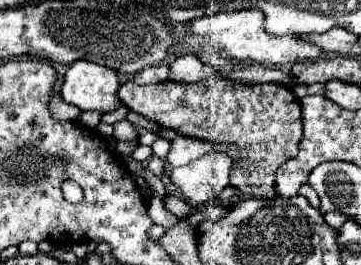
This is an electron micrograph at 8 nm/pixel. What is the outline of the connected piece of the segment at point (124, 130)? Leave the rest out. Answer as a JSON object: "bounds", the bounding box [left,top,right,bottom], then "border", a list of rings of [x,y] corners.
{"bounds":[114,120,138,142],"border":[[[120,120],[120,122],[114,124],[114,138],[126,140],[126,142],[136,142],[138,132],[136,132],[136,128],[134,128],[134,124],[130,120]]]}

